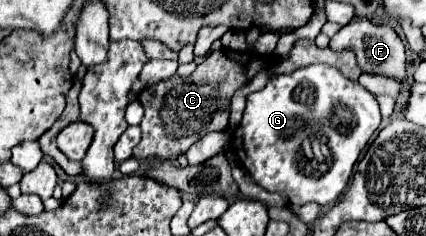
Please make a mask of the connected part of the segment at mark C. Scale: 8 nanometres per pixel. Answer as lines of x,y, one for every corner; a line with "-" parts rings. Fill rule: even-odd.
298,39
294,43
290,55
282,61
260,57
260,55
256,59
246,53
236,53
236,51
228,51
228,49
212,51
196,67
196,71
190,77
182,79
182,77
174,75
164,81
158,81
156,85
150,85
138,93
138,101
144,107
144,117
140,123
142,139
134,147
134,157
136,159
160,157
160,159
174,161
180,153
186,153
188,147
194,145
208,131
224,131
228,127
230,97
234,95
236,89
240,89
242,85
252,81
256,73
260,73
260,71
268,71
272,75
292,73
294,69
304,67
304,65
312,65
312,63
328,63
332,67
338,67
352,81
358,81
358,77
362,73
352,49
334,53
330,47
318,49
316,43
308,41
308,39
-
336,55
338,55
338,61
336,61
-
220,61
226,61
226,63
220,63

